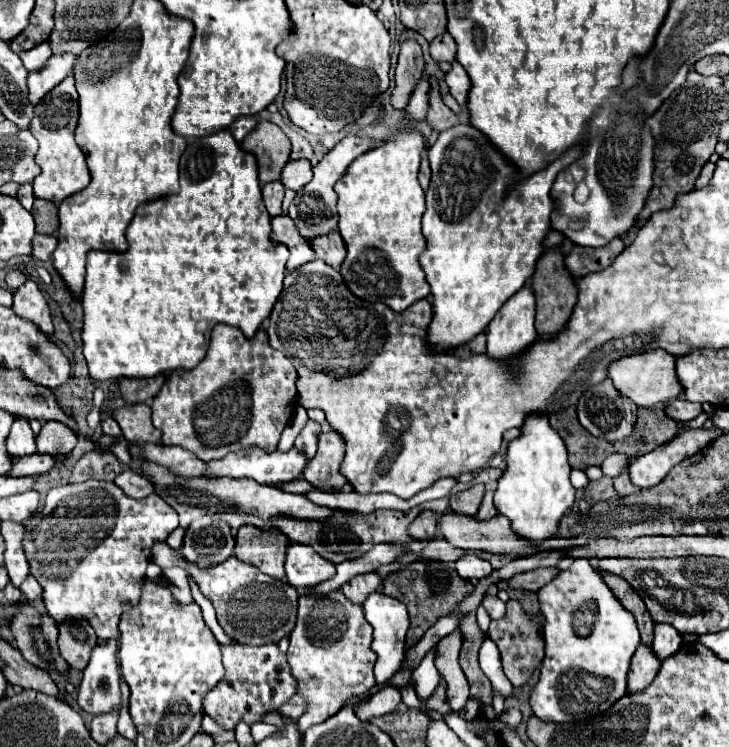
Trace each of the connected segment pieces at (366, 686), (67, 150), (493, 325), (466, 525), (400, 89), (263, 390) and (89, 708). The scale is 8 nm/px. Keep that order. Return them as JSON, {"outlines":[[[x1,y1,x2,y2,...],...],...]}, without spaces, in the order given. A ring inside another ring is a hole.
{"outlines":[[[341,591,325,597,299,597,299,615,289,635,289,665,297,679,297,693,305,699,307,711,297,719,299,731,327,721,347,703,363,705,369,701,375,683,373,665,377,655,371,649,373,627,365,621,361,605,353,605]],[[69,75,35,105,35,117,29,125,29,131,39,141,39,151,35,155,35,161,41,167,41,173,33,181,35,197,61,203,65,197,89,185,91,173,87,167,87,157,75,143,77,121,79,121,79,103,77,103,75,77]],[[529,285,519,289,505,305,497,311,493,321,487,327,487,353,493,359,505,359,511,355,517,355,525,347,531,345,531,341,537,339,537,331,533,325,533,293,529,293]],[[447,511,439,519,439,531,453,547,471,549,473,541,473,549,485,549,489,553,507,553,507,541,519,539,509,519,503,515,495,515,489,521,477,521,477,517,461,517]],[[407,39,401,43,399,63,395,69,395,89,391,93,391,105,395,109,405,109,417,81,421,81,425,71,425,59,419,43,415,39]],[[215,325,205,359,195,369,179,369,169,373,161,391,153,399,153,425,163,431,163,445,179,445,193,451,201,461,221,459,229,451,245,447,261,447,265,451,277,449,283,429,293,417,297,405,297,371,291,361,269,345,265,329,259,329,255,337,245,337,241,329,231,325]],[[105,639,105,643,95,645,91,653,91,661,83,671,77,697,81,709,85,709,87,713,99,715,121,707,121,693,119,693,121,675,115,653,117,653,115,639]]]}

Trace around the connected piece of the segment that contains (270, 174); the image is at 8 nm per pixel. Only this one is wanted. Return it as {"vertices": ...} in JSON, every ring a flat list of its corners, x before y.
{"vertices":[[259,121,257,129,241,141,241,147,257,157,261,183,279,179,291,153,289,137,271,121]]}

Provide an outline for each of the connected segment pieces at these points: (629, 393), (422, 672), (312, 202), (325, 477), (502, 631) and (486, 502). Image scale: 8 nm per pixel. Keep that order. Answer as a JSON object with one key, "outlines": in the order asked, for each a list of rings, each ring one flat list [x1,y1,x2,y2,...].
{"outlines":[[[663,349,645,351,615,361,609,367,609,377,613,379,613,385,621,391,621,395,629,397,639,407,653,407,655,403,667,403,669,399,681,397,681,383,677,381,675,363,677,359,671,353,665,353]],[[437,647,429,651,419,663,419,667,413,671,413,687,417,691,417,697,421,702,427,700,429,695,435,691,439,683,439,671,435,667,435,657,437,657]],[[349,135,345,139,341,139,315,167,313,167,313,181,307,183,293,199,291,207,289,207,289,217,293,219,293,223,297,225,297,231,301,233,301,237,305,237,307,241,311,241,317,235,325,235,337,229,337,195,333,191,335,181,343,175,343,171,349,167,349,163,353,159,357,159,361,153,369,151,373,147,373,141,369,137,359,137,359,135]],[[333,429,327,433,321,433,319,451,307,463,303,477,321,491,341,489,347,483,339,471,343,455,345,455,345,441,341,441,341,437,333,433]],[[507,601,507,615,503,619,491,621,489,625,489,637,497,643,499,651,501,651,501,661,503,661,503,669,507,679,519,687,523,685,531,673,535,671,535,667,543,661,544,658,544,641,539,637,539,619,529,619,523,611,523,607,517,601]],[[489,489,489,491,485,493,485,497,483,497,483,503,481,503,481,507,479,507,477,517,479,517,479,519,489,519,489,517,493,517,495,513,497,513,497,509,495,509,495,505,493,505,493,489]]]}

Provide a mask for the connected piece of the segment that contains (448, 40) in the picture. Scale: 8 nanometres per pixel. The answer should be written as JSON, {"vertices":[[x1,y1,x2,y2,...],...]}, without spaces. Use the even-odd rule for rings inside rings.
{"vertices":[[449,33,431,41,431,57,435,61,447,61,447,63,457,59,457,43,453,41,453,37]]}

